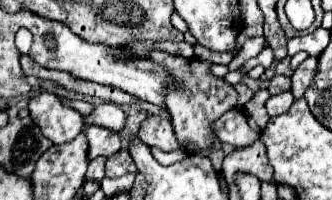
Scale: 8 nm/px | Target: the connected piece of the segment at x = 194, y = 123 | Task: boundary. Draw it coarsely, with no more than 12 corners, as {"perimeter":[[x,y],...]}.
{"perimeter":[[151,55],[179,79],[165,99],[179,149],[211,149],[237,91],[211,63]]}

